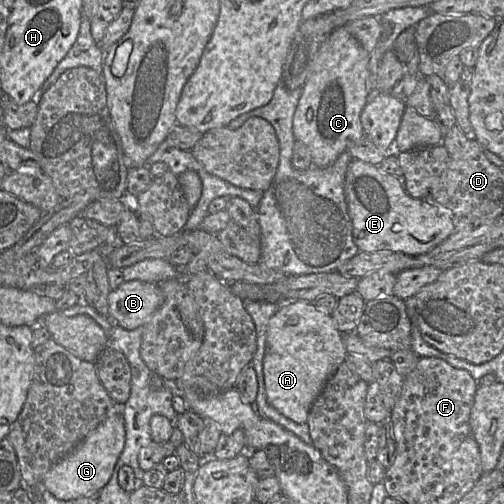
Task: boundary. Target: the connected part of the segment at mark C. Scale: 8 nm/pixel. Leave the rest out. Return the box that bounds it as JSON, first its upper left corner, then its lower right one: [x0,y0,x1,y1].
[293,26,369,168]

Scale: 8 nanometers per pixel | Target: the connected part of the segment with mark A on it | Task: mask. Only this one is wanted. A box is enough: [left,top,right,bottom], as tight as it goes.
[263,300,347,424]

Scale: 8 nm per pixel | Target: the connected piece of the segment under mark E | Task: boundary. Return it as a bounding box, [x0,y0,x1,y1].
[344,159,453,256]

